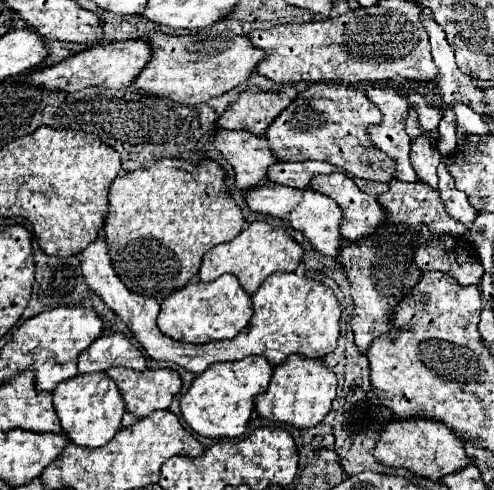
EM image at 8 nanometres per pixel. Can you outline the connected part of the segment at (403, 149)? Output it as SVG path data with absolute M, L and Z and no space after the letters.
M366 84L366 86L362 86L362 90L364 90L364 94L380 108L380 112L382 112L382 116L384 116L382 124L372 126L372 128L368 130L370 140L374 142L376 148L380 148L382 152L386 152L392 160L396 160L396 178L398 178L398 180L402 180L402 182L414 182L414 180L416 180L416 174L414 174L414 168L412 168L410 158L408 158L408 154L410 154L410 136L408 136L406 130L404 130L404 120L406 120L406 116L408 116L410 104L408 104L394 88L388 88L388 86Z

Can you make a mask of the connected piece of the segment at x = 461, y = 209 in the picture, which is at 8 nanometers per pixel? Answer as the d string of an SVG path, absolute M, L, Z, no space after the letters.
M444 162L438 166L438 178L440 178L438 190L440 190L440 196L442 196L442 200L444 200L444 208L448 208L448 214L450 214L454 220L460 220L468 230L472 230L478 212L470 206L466 194L456 190L454 180L452 180L452 176L448 174L448 168L446 168Z

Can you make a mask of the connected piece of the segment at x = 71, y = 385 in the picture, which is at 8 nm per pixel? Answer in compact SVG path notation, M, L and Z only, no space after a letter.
M78 374L72 380L62 382L52 392L52 398L64 434L78 446L86 448L98 448L110 442L120 430L120 422L126 412L120 390L108 374Z

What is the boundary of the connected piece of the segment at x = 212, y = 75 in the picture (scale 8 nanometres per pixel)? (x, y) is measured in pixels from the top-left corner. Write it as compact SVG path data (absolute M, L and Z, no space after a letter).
M156 30L146 34L146 40L152 46L152 58L146 68L132 82L134 92L140 96L160 96L170 98L178 104L200 104L208 102L214 96L220 96L240 82L244 82L254 68L258 66L264 52L254 48L246 36L232 32L222 32L220 36L210 36L196 40L190 36L168 36Z

